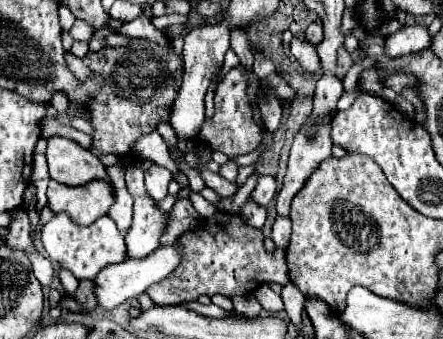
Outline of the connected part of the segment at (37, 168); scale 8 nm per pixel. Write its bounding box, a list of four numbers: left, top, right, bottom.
[31,154,49,181]

